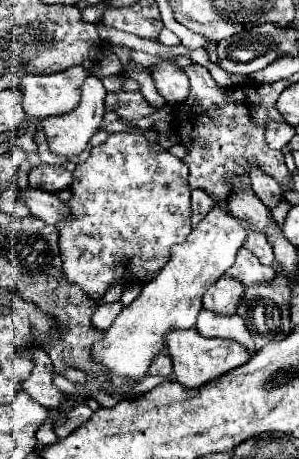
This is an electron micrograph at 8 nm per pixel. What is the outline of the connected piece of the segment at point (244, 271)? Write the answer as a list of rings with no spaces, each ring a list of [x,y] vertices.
[[[240,248],[236,262],[226,270],[226,276],[240,280],[244,286],[254,286],[254,284],[270,282],[276,276],[276,272],[272,266],[260,264],[252,252],[248,252],[246,248]]]

